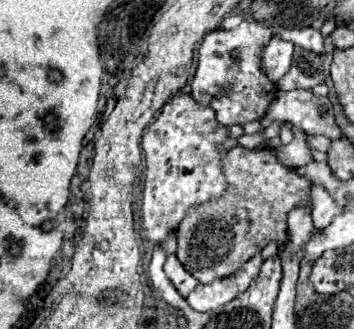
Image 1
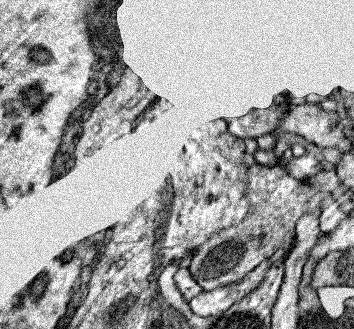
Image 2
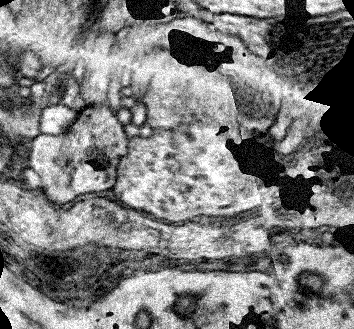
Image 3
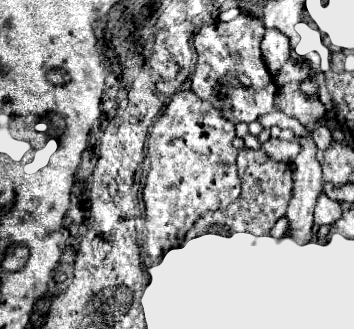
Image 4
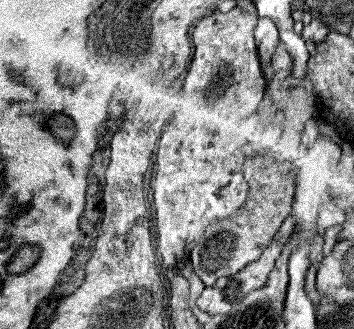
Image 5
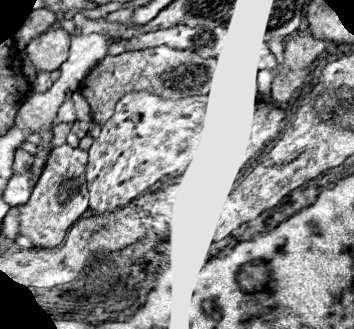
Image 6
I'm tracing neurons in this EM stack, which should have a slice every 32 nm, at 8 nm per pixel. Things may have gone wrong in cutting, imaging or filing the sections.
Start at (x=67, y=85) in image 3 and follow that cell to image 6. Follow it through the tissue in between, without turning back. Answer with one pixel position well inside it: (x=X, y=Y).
(x=22, y=161)

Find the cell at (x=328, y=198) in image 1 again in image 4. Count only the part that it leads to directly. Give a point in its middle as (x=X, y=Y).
(x=327, y=212)

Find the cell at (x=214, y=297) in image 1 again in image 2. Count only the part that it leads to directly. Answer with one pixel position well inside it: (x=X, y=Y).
(x=207, y=304)

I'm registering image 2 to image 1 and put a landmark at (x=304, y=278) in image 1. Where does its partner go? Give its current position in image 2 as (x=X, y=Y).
(x=307, y=282)

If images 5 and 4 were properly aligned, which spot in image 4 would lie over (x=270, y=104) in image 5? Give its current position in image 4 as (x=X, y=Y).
(x=282, y=108)

